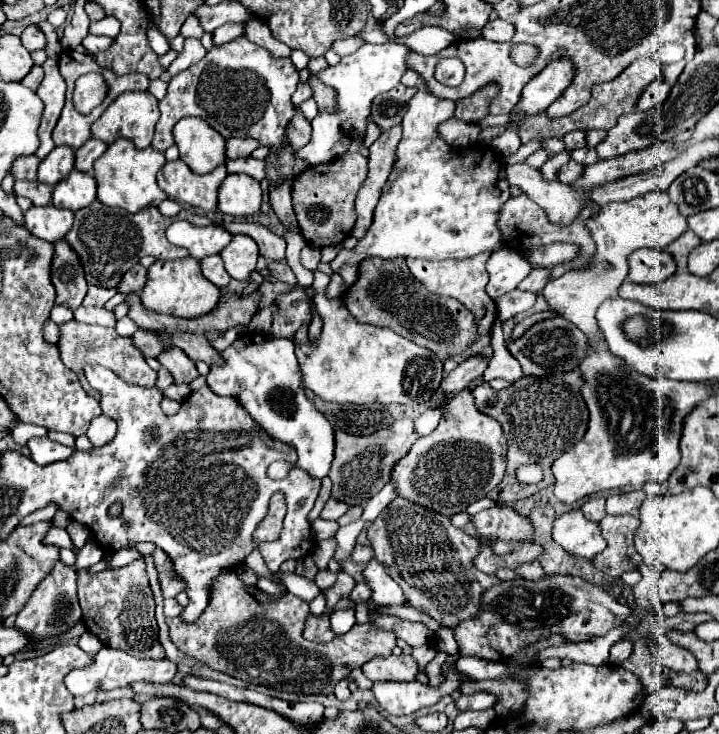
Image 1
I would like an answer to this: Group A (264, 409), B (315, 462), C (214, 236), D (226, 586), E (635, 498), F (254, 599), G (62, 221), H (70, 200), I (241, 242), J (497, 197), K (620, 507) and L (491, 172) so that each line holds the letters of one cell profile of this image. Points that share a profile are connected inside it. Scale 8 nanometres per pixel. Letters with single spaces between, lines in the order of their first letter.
A B
C
D F
E K
G
H
I
J L

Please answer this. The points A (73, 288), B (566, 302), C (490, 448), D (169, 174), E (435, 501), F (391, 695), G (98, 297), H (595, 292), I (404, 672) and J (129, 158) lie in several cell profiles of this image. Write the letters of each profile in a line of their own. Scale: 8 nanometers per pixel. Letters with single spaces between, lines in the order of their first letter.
A
B H
C E
D
F
G
I
J

